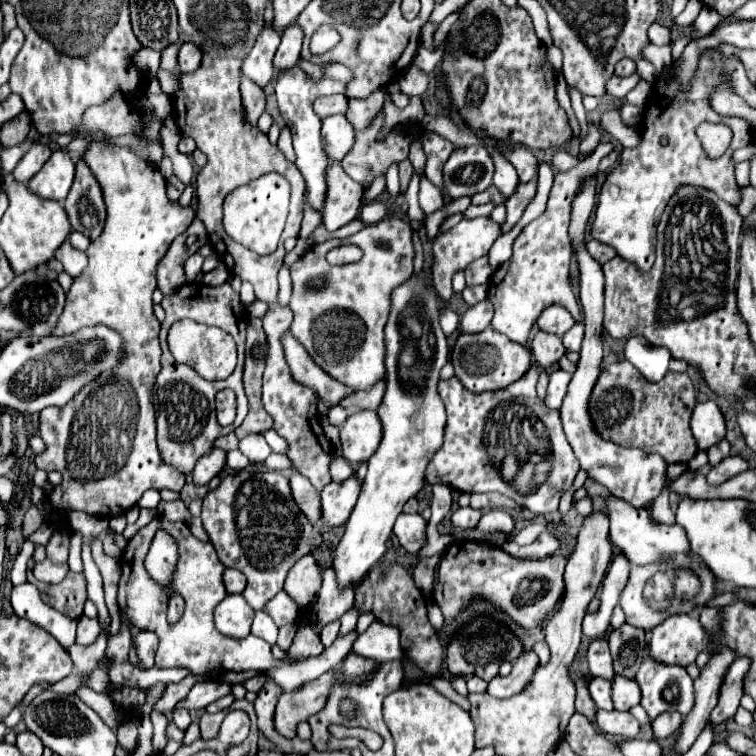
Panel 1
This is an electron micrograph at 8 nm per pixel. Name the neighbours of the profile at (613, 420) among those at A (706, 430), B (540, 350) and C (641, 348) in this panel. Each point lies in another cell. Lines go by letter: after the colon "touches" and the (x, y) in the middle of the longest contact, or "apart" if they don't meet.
A: touches (691, 429)
B: apart
C: touches (642, 374)

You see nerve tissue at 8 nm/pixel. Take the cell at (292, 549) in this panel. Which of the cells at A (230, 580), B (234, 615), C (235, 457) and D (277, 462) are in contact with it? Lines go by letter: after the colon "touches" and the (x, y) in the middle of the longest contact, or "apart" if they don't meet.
A: touches (242, 573)
B: touches (248, 602)
C: touches (239, 469)
D: touches (273, 470)

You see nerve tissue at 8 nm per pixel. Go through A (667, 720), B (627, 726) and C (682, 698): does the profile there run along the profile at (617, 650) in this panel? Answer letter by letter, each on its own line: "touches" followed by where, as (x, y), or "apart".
A: apart
B: apart
C: touches (640, 666)

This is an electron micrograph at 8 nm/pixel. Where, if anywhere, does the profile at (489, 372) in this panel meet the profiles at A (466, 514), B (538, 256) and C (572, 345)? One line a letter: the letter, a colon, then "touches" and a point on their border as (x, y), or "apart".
A: apart
B: touches (508, 338)
C: apart

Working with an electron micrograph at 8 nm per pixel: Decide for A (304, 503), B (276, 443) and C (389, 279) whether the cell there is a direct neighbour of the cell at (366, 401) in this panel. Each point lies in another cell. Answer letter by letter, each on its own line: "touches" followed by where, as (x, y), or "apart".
A: apart
B: apart
C: touches (369, 388)

